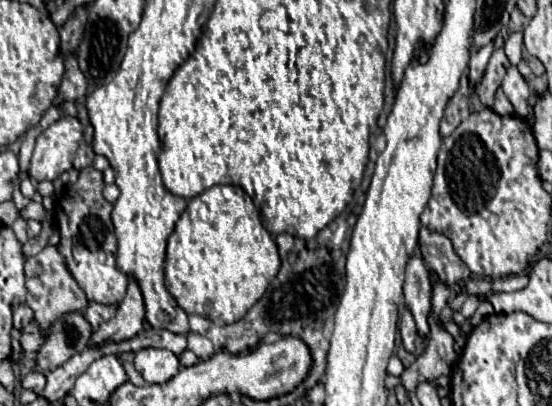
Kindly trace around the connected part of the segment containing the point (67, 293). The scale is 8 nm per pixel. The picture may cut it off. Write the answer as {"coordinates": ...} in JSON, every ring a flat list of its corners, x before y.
{"coordinates":[[48,246,36,256,30,256,24,264,24,274,26,274,26,304,34,312,34,322,40,326,40,330,48,332,50,326,64,314,68,312,78,312,84,314,88,308,88,298,82,292,82,288,76,284,72,274,68,272,64,258,60,256,56,246]]}

